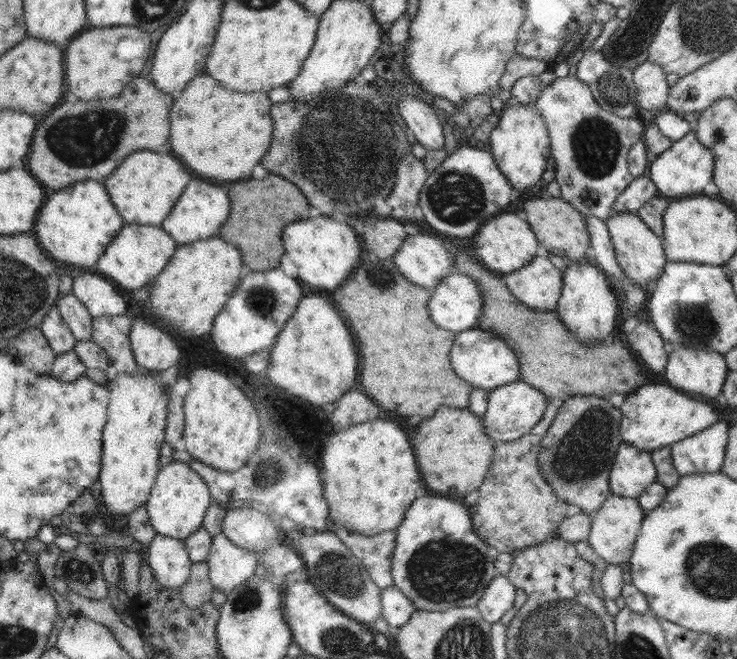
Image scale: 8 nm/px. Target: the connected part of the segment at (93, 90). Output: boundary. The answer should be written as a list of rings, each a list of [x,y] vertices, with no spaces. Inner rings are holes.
[[[134,26],[92,27],[73,38],[64,51],[65,88],[67,96],[76,94],[78,100],[100,100],[119,95],[136,77],[150,58],[152,40],[148,31]]]

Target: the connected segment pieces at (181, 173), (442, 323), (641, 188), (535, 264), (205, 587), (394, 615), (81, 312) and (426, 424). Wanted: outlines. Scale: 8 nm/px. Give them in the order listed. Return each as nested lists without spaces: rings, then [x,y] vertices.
[[[134,151],[102,182],[125,224],[161,226],[190,180],[190,172],[168,152]]]
[[[452,272],[431,293],[428,312],[440,328],[459,333],[476,326],[483,300],[475,280],[461,272]]]
[[[648,172],[636,177],[616,198],[611,210],[611,216],[617,212],[635,213],[647,200],[656,196],[657,188]]]
[[[543,252],[503,280],[509,291],[536,311],[555,312],[563,289],[563,273]]]
[[[206,560],[191,563],[189,579],[179,588],[180,597],[188,608],[198,608],[211,600],[215,587],[209,579],[209,566]]]
[[[392,585],[385,588],[381,591],[381,597],[381,616],[390,628],[400,628],[410,620],[416,608],[398,587]]]
[[[73,291],[60,294],[56,302],[62,320],[70,329],[76,341],[88,342],[92,340],[94,317],[90,316],[84,304],[73,295]]]
[[[440,406],[432,418],[418,424],[412,436],[412,448],[416,452],[418,470],[430,490],[439,496],[462,498],[476,491],[484,482],[491,465],[496,441],[483,431],[483,417],[466,409]]]

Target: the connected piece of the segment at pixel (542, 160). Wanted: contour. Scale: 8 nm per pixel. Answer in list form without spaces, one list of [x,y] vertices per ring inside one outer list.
[[[513,97],[508,99],[496,128],[492,129],[488,144],[492,147],[491,153],[498,168],[512,183],[515,196],[540,182],[551,156],[551,149],[544,119],[534,104],[520,104]]]

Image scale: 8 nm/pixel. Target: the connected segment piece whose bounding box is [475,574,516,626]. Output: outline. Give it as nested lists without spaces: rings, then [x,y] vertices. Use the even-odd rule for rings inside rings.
[[[496,575],[475,606],[484,620],[492,626],[513,607],[515,586],[504,575]]]

